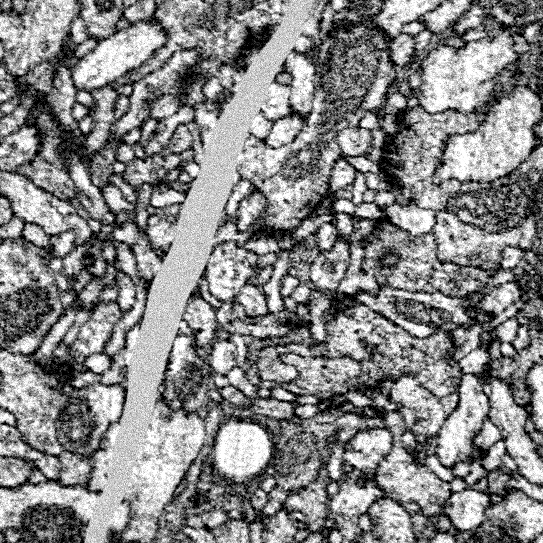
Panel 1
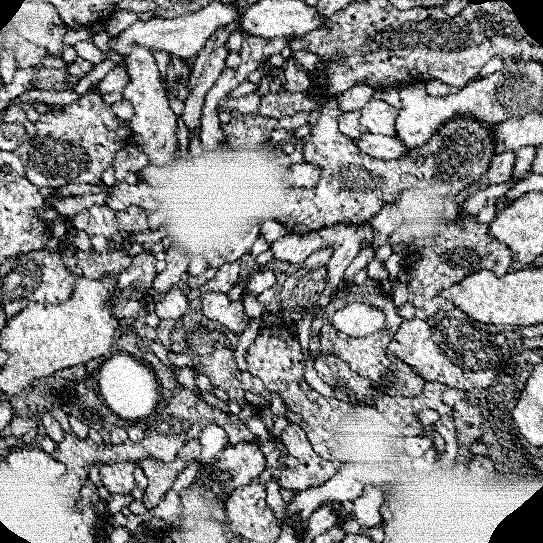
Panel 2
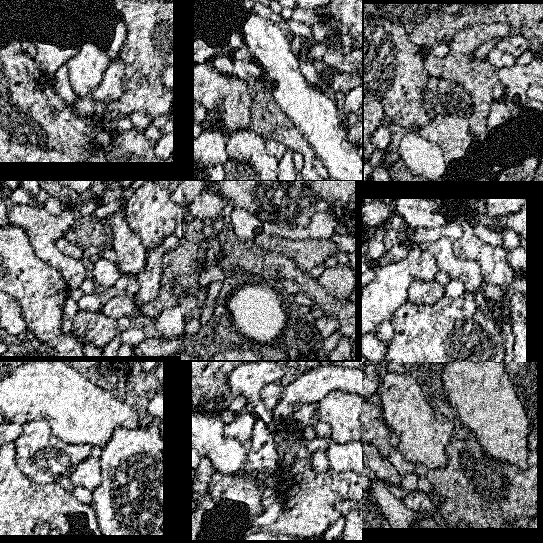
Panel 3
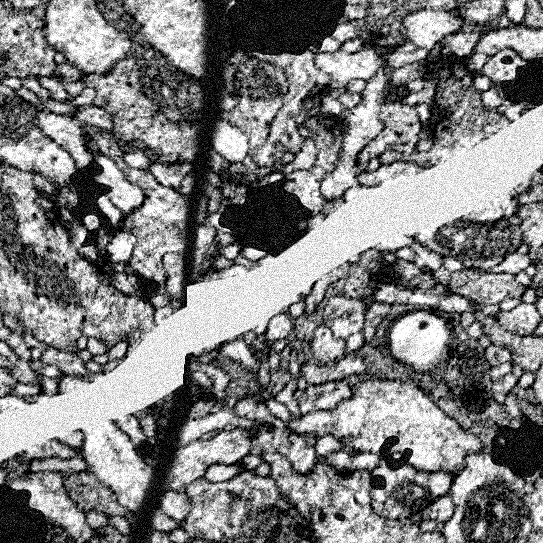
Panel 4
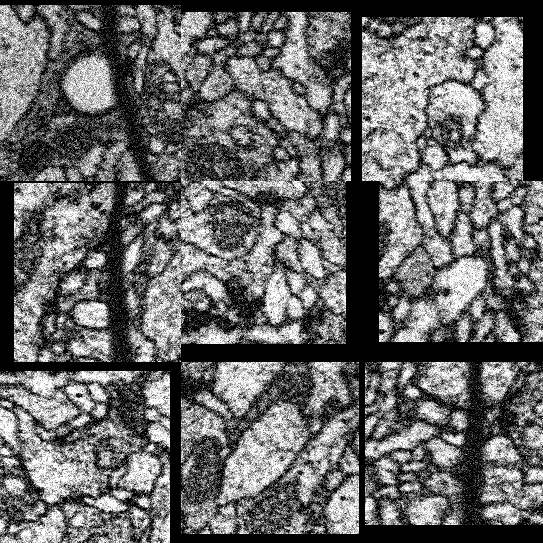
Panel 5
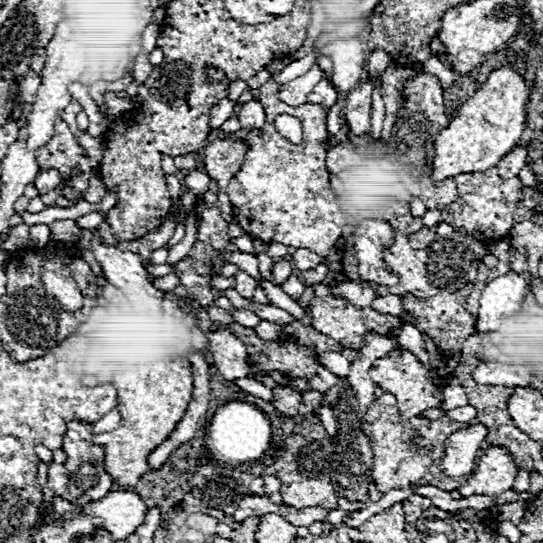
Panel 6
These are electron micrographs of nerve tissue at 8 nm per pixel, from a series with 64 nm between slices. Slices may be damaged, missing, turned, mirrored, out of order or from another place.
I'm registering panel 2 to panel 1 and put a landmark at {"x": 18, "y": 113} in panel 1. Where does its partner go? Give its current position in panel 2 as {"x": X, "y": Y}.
{"x": 192, "y": 6}

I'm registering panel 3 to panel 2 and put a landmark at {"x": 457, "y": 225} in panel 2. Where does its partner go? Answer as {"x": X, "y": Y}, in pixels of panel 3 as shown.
{"x": 468, "y": 505}

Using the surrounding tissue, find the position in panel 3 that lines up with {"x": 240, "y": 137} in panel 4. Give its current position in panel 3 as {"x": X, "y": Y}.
{"x": 436, "y": 152}

